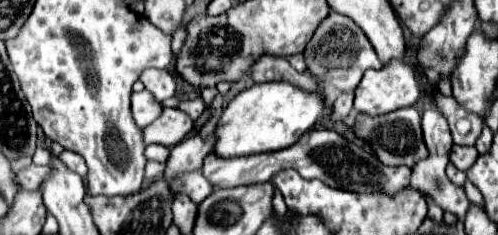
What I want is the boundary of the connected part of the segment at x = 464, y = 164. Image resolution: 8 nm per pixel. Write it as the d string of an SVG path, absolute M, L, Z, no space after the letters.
M453 145L455 153L451 151L451 163L455 163L457 169L461 171L467 171L479 157L477 149L475 147L467 147L467 145Z

